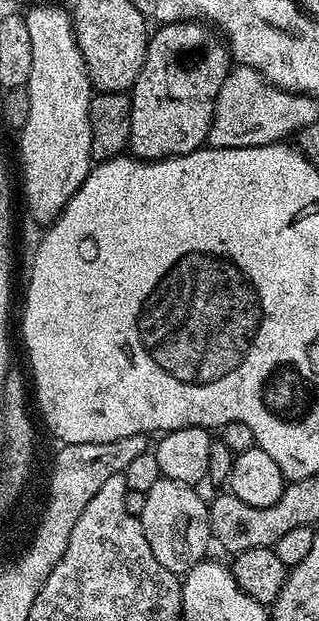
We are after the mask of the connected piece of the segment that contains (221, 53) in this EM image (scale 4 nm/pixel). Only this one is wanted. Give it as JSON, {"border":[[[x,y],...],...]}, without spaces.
{"border":[[[176,20],[158,27],[159,31],[152,33],[147,39],[147,59],[143,61],[141,72],[137,76],[135,85],[131,87],[131,141],[129,150],[134,157],[140,160],[158,160],[160,158],[176,158],[182,154],[191,154],[200,149],[206,143],[209,124],[213,120],[213,108],[215,107],[215,97],[225,84],[225,76],[233,69],[233,59],[228,51],[226,41],[218,33],[212,32],[202,21],[199,20]]]}

